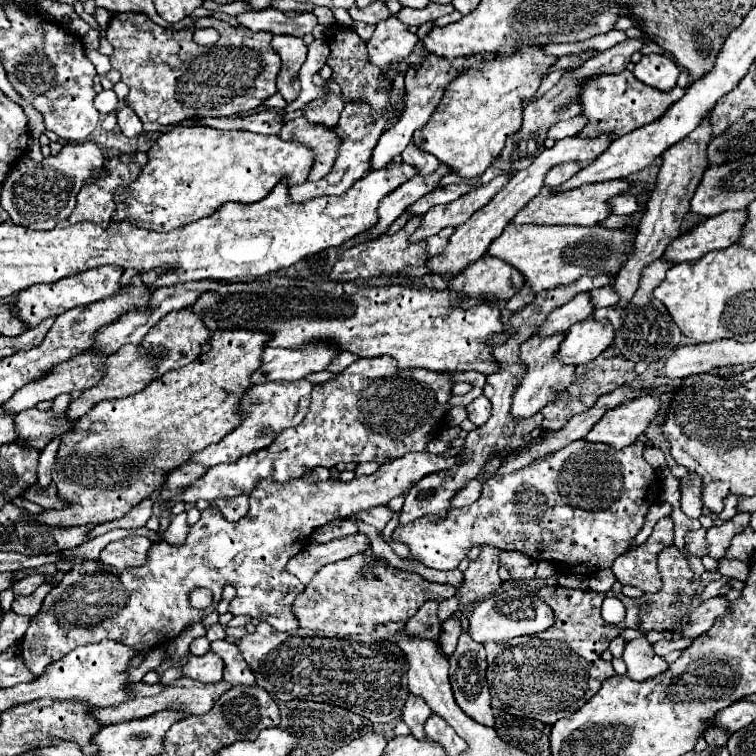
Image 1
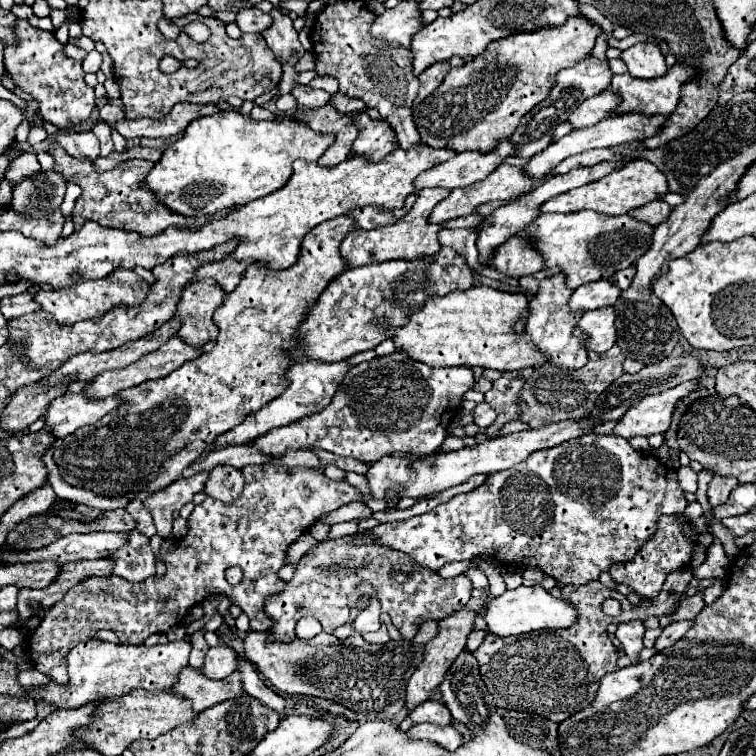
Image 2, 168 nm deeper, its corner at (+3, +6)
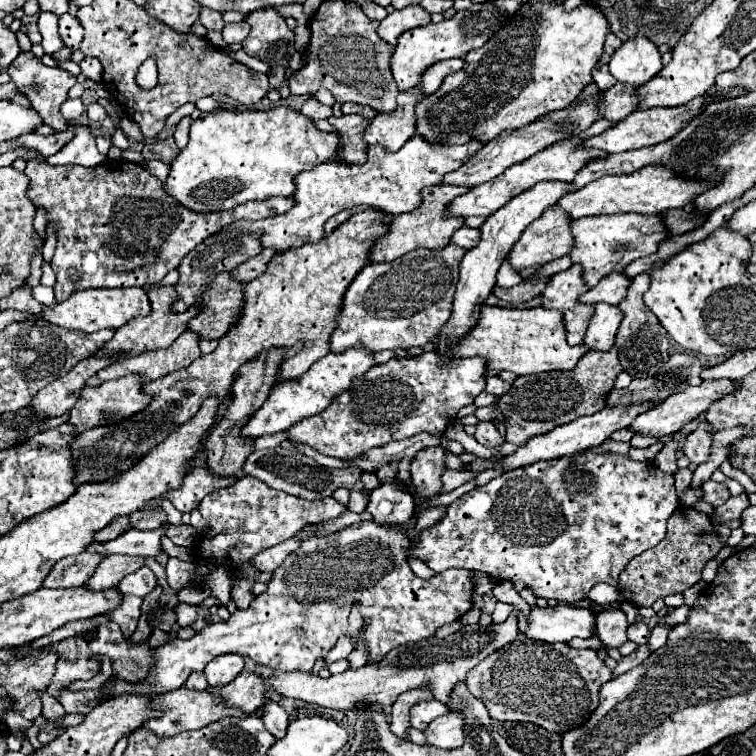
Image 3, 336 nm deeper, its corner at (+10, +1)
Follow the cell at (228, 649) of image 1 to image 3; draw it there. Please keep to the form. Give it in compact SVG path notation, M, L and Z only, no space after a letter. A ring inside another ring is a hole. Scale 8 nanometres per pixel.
M265 698L265 704L261 706L261 720L263 720L265 728L267 728L275 738L285 736L285 728L287 728L287 724L289 724L287 714L285 714L285 710L283 710L277 702L273 702L271 698Z

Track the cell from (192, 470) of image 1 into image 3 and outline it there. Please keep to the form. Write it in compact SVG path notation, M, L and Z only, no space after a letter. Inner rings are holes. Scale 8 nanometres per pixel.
M281 446L273 448L273 450L255 450L243 464L243 472L249 476L257 476L259 480L263 480L265 484L269 484L275 490L299 496L303 500L317 500L317 498L327 498L333 496L333 492L341 486L345 486L347 490L359 490L365 496L369 496L369 492L363 488L361 484L361 470L359 468L325 468L321 464L317 464L313 458L307 458L299 452L289 452Z

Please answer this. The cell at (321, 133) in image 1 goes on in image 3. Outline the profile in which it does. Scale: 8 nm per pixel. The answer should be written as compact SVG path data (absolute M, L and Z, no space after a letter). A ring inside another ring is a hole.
M351 114L351 116L341 116L329 118L329 124L337 130L341 142L337 148L337 154L341 156L339 162L345 164L365 164L367 160L367 146L361 140L361 132L365 132L369 120L365 120L359 114Z

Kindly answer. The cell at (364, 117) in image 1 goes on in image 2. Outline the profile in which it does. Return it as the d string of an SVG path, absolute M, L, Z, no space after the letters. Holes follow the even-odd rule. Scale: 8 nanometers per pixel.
M360 113L354 119L360 135L354 141L354 153L364 153L370 161L382 161L392 149L398 147L396 135L386 119L372 121L366 113Z

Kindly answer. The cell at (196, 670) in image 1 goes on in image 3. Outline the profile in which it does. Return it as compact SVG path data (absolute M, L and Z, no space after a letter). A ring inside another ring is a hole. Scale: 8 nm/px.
M221 654L217 658L213 658L207 666L205 666L205 678L209 682L209 686L225 686L229 684L239 672L243 670L243 656L239 654Z

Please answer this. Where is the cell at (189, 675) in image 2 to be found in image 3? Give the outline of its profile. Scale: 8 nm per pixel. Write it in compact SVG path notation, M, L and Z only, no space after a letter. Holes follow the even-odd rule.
M241 672L237 680L229 682L227 686L221 688L207 688L209 694L217 694L227 708L237 708L241 712L253 714L257 708L261 708L265 700L265 686L261 678L255 672Z

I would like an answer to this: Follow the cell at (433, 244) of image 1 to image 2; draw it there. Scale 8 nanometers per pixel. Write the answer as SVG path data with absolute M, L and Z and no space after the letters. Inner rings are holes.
M442 229L440 231L440 245L452 247L456 253L464 255L470 269L474 269L476 273L482 275L482 267L476 259L476 247L474 247L476 237L478 237L476 229Z

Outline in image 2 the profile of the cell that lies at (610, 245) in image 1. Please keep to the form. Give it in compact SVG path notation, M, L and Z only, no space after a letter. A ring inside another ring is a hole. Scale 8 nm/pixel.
M578 211L576 215L542 213L518 235L532 239L544 255L546 267L562 267L566 273L566 285L570 289L578 289L584 283L610 279L616 271L634 265L636 259L648 251L648 243L652 243L652 231L652 225L630 215L606 217L596 211Z

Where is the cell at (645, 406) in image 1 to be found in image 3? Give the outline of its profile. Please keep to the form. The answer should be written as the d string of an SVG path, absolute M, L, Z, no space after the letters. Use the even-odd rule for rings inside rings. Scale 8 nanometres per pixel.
M703 380L699 386L689 386L687 390L665 398L661 404L649 408L647 412L641 412L633 420L629 430L633 434L645 434L645 436L655 436L655 438L661 438L661 436L667 436L667 434L675 434L677 430L681 430L681 426L685 422L689 422L691 418L697 418L701 412L705 412L713 400L721 398L723 394L733 392L735 386L737 386L737 382L729 382L729 380Z

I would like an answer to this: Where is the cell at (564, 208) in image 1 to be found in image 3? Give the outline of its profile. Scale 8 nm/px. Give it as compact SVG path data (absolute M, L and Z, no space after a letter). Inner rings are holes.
M645 166L635 170L633 174L621 174L621 176L601 176L599 180L591 182L589 186L583 186L577 192L565 194L557 206L565 212L569 212L571 218L583 218L583 216L601 216L601 214L625 214L625 212L637 212L637 214L657 214L669 208L683 208L701 192L701 184L693 184L693 180L681 180L679 176L673 176L667 168L661 166Z

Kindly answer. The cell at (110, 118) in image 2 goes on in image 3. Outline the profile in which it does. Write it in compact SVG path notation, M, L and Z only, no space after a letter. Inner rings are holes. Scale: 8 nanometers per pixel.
M93 102L93 104L87 106L87 116L89 116L89 120L91 120L93 124L101 124L101 122L107 118L107 112L105 112L105 108L103 108L101 104Z

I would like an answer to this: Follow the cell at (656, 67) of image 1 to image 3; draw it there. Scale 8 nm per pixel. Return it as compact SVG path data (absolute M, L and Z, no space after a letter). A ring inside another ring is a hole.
M635 36L623 42L615 50L609 62L611 74L619 82L633 84L633 86L641 86L649 82L661 68L663 64L657 46L643 36Z

